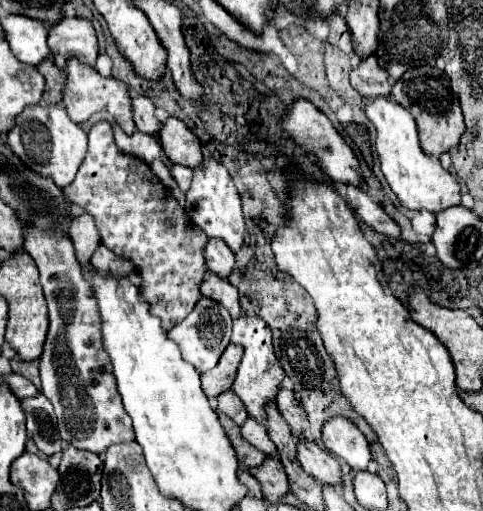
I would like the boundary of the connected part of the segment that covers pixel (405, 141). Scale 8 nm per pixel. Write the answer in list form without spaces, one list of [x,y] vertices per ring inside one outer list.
[[[380,96],[369,102],[365,112],[367,112],[367,118],[377,128],[377,152],[381,158],[381,170],[385,174],[385,180],[405,208],[429,210],[437,214],[439,210],[457,206],[461,202],[459,182],[451,176],[449,170],[441,166],[439,158],[429,158],[427,154],[423,154],[417,138],[415,120],[407,110],[403,110],[403,106],[399,106],[391,96]]]

